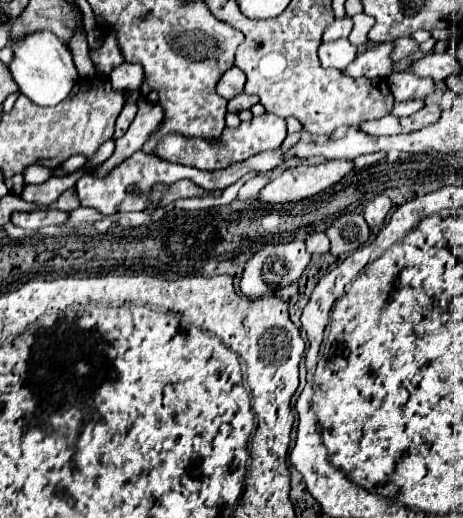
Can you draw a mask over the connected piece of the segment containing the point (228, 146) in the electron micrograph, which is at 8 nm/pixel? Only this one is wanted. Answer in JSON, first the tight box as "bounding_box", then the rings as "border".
{"bounding_box":[154,112,286,170],"border":[[[264,112],[262,116],[254,116],[248,122],[240,122],[240,126],[236,128],[224,128],[222,136],[218,140],[208,140],[208,138],[184,138],[180,134],[166,134],[164,138],[160,138],[160,146],[156,146],[154,154],[162,160],[174,162],[174,164],[184,164],[184,166],[192,166],[198,170],[220,170],[220,168],[228,168],[234,162],[242,162],[254,154],[260,154],[264,150],[272,150],[278,148],[284,138],[286,138],[286,120],[278,118],[270,112]]]}

